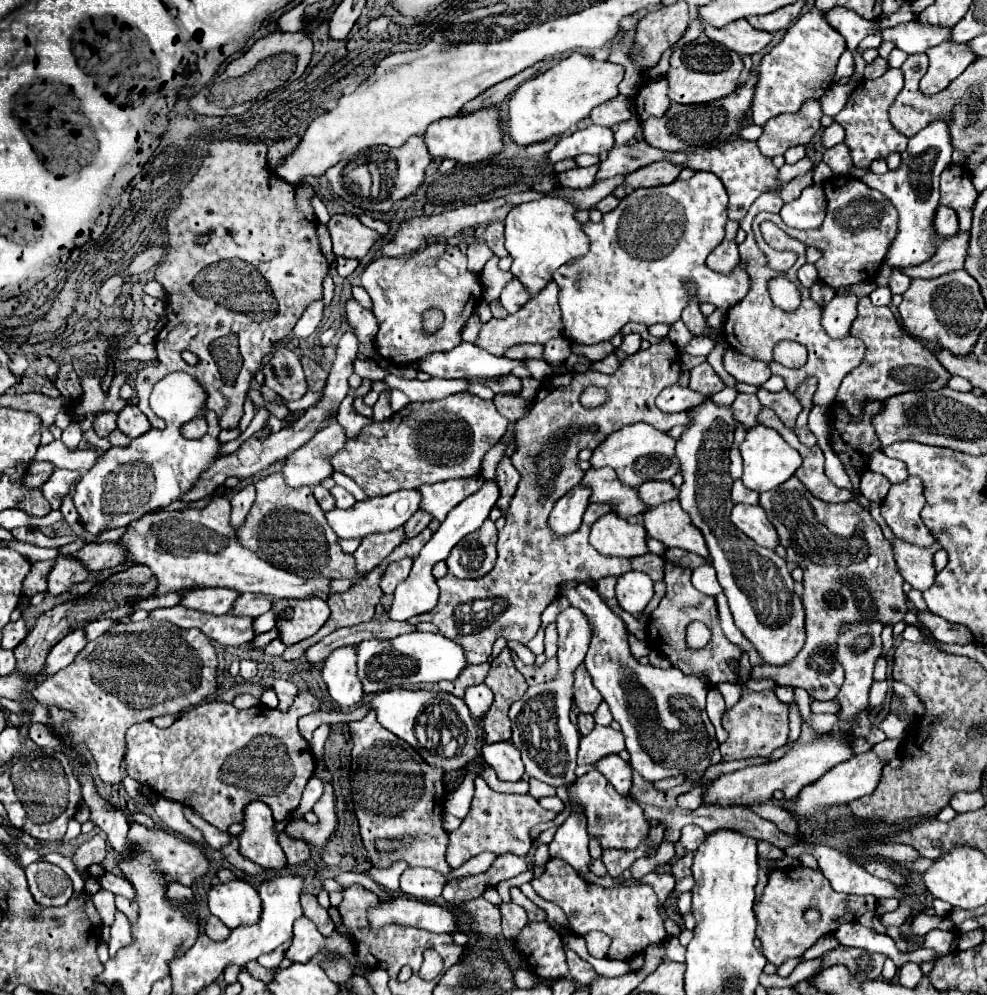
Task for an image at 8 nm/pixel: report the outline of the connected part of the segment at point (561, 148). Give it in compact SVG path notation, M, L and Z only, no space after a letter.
M590 125L586 129L572 131L570 135L562 137L546 155L546 163L558 163L570 157L576 157L580 153L590 155L602 155L608 153L614 145L614 133L608 127Z

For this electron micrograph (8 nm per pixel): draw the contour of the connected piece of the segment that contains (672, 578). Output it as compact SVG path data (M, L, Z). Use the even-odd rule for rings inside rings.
M666 563L666 595L662 597L660 605L656 607L656 611L652 611L650 621L648 621L648 639L650 643L660 649L676 669L680 669L686 675L698 675L700 679L704 679L710 685L718 685L722 681L734 681L734 671L728 667L728 659L740 659L740 647L732 645L726 635L720 629L720 621L718 621L718 609L716 609L716 601L714 597L708 597L700 591L696 591L690 583L690 573L688 569L682 569L678 565L670 565ZM690 621L706 621L706 625L712 629L712 641L708 643L708 647L700 649L700 651L690 651L684 643L684 631L686 625Z

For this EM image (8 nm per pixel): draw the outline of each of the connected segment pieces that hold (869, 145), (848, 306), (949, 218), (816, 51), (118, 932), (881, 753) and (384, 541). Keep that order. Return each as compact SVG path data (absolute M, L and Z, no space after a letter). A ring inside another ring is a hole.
M888 69L876 81L864 81L856 87L856 91L848 97L846 107L834 117L846 129L846 145L850 147L852 161L856 169L868 169L872 161L886 159L890 153L902 153L908 145L908 137L900 135L898 129L888 121L888 109L894 103L896 95L902 91L902 71Z
M836 295L824 307L822 327L832 339L844 339L850 335L850 325L856 317L856 303L858 299L854 295Z
M938 207L936 213L934 213L934 229L938 233L952 233L952 235L956 235L956 231L958 231L958 217L956 217L954 209Z
M812 11L798 17L790 25L782 41L774 45L772 51L764 55L760 63L760 79L752 101L754 123L764 125L768 119L780 113L798 111L806 99L820 99L824 91L832 85L836 65L844 49L846 49L844 37L822 19L820 11L818 13ZM790 39L792 39L792 47L790 47Z
M116 913L116 921L114 925L110 927L110 957L116 957L116 953L124 947L124 945L130 945L132 941L132 929L130 929L130 921L126 919L124 913Z
M886 739L886 741L880 741L878 745L874 745L870 751L876 753L878 757L882 757L884 761L892 761L900 755L900 745L902 745L902 739Z
M394 529L390 533L382 533L382 535L368 535L362 539L360 547L354 551L356 563L362 569L372 569L376 567L386 555L390 555L402 541L404 529Z

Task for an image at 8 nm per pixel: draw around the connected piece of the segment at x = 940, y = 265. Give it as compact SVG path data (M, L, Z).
M968 233L960 237L952 237L944 245L940 245L938 253L932 255L932 259L920 263L920 265L910 265L910 267L896 267L902 273L906 273L910 279L916 277L938 277L944 275L952 269L962 269L962 261L966 255L966 243L968 243Z

